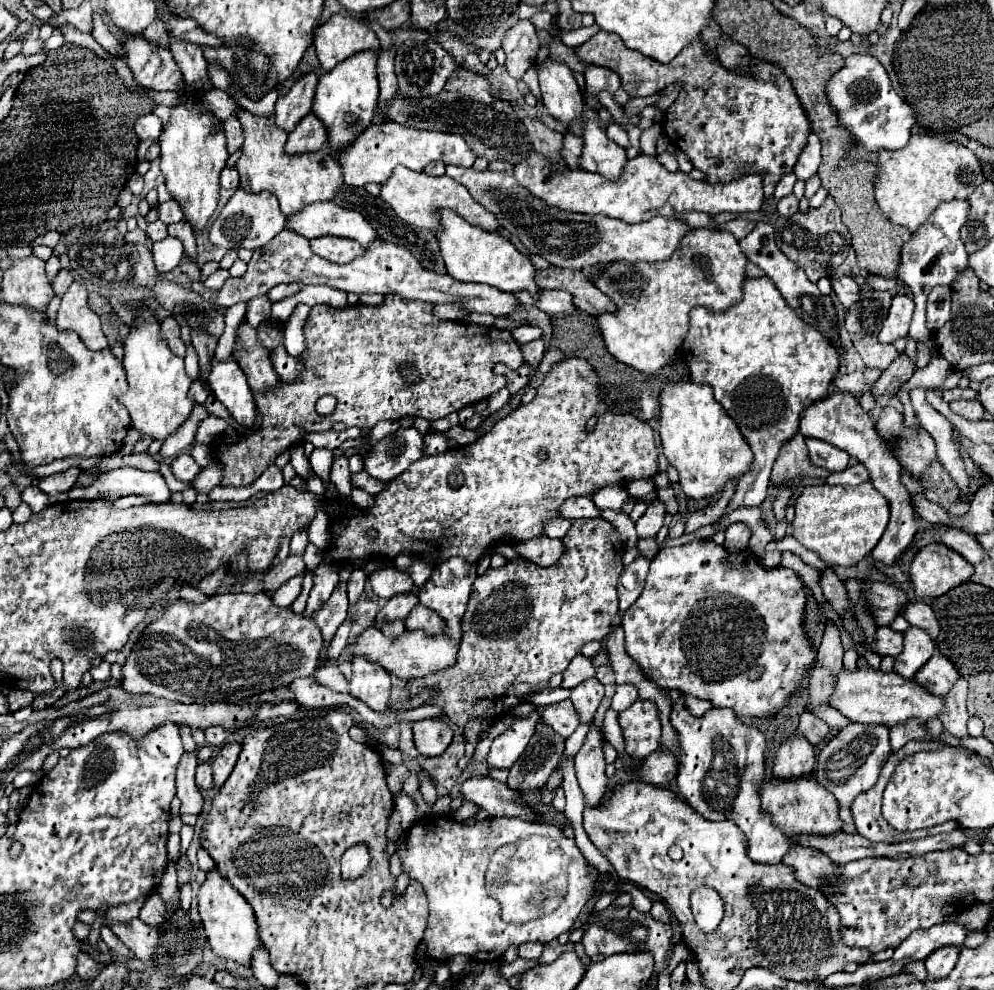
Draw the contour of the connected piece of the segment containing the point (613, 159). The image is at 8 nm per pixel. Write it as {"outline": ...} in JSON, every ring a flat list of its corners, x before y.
{"outline":[[598,121,582,123,582,139,580,167,590,173,600,173,606,179,616,179,626,163,626,151,606,137]]}

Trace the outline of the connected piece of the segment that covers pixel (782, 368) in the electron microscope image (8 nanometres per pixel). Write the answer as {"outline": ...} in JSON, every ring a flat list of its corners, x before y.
{"outline":[[746,277,742,299,730,309,692,309,682,355,692,381,710,383,716,401,736,421,754,453,752,471,738,481,738,489,720,519,740,507,760,507,780,447,798,433,802,409,828,395,828,385,840,363,836,347,786,305,768,277]]}

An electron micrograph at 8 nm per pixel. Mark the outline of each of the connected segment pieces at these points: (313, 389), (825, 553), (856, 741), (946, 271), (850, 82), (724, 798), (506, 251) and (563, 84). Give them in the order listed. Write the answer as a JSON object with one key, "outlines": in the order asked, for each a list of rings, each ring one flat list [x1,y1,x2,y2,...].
{"outlines":[[[386,295,380,305,352,305,334,309,330,305,314,305,308,321,304,323,306,351,298,357,304,363,304,371,292,383,280,381,276,391,262,391,254,395,256,407,262,415,260,429,256,433,242,435,230,441,214,441,216,459,222,465,222,487,246,487,252,485,262,471,276,461,276,457,294,445,294,425,308,433,326,431,326,417,318,415,314,405,322,395,336,397,336,409,332,421,342,421,346,427,372,429,378,421,398,421,402,417,424,417,428,421,442,419,460,411,466,405,484,401,492,393,506,387,506,375,496,375,492,367,504,363,510,369,524,365,522,349,512,339,510,331,496,327,482,327,474,323,442,321,432,313,434,305,426,301,406,301,398,295]],[[862,483,858,487,848,485,818,485,804,487,796,501,796,517,792,521,792,535,810,551,816,551,824,561,840,567,850,567,862,561,880,541,890,507,888,501,874,489,874,485]],[[850,723,844,727,836,737,832,737,820,751,816,761,816,781,828,789,842,807,850,807,852,799,856,799,858,791,868,789,876,783,878,773,886,759,890,757,890,741,888,741,888,727,884,725,864,725,864,723]],[[946,201,940,203,928,221,920,225,916,231,912,231,912,237,908,243,900,249,900,261,896,277,902,279,910,291,915,309,909,329,909,337,930,346,931,335,926,327,926,304,928,293,936,285,950,285,960,269,966,269,968,265,968,253,964,249,964,243,960,239,960,227,964,225,964,219,968,215,968,203,966,201]],[[854,55,852,59,846,59,846,65,830,79,826,93,832,109,838,111,840,125,848,129,864,149,902,149,908,143,910,129,916,123,914,111,902,97,896,95,888,73,884,73,884,67,876,59,868,55]],[[680,697,676,703,672,703,670,723,680,735,680,771,678,771,678,789,680,795,706,819,710,821,724,821,732,819,738,823,738,827,748,837,748,857,758,863,780,863,782,857,788,853,792,845,812,847,828,855,832,861,848,863,854,859,870,857,870,855,882,855,892,859,906,859,924,855,930,851,940,849,954,849,960,847,960,843,968,841,970,837,964,833,964,829,954,829,952,833,944,835,930,835,926,839,916,841,902,841,902,843,870,843,862,835,850,835,850,833,834,833,834,835,790,835,784,833,778,825,774,825,770,813,762,811,760,805,760,787,764,779,764,749,766,749,766,737,758,727,744,725,734,711,728,709,716,709,712,707,702,717,694,717,684,699]],[[440,209,440,229,434,231,440,253,444,257,448,275,462,283,486,283,490,287,496,287,500,291,516,293,526,289,530,295,536,295,540,291,534,283,534,267,526,255,522,255,508,237,502,237,498,233,484,231,482,227,470,225,466,219,462,219,458,213]],[[546,59,536,67,542,89,542,103,550,115,566,125,582,121,582,95,568,65]]]}

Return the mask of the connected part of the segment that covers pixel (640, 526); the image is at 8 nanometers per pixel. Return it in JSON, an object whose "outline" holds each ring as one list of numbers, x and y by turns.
{"outline":[[654,499,646,513,636,521,636,531,638,537,656,537,656,533,660,531,660,527,664,525,664,515,666,515,666,505,660,499]]}

